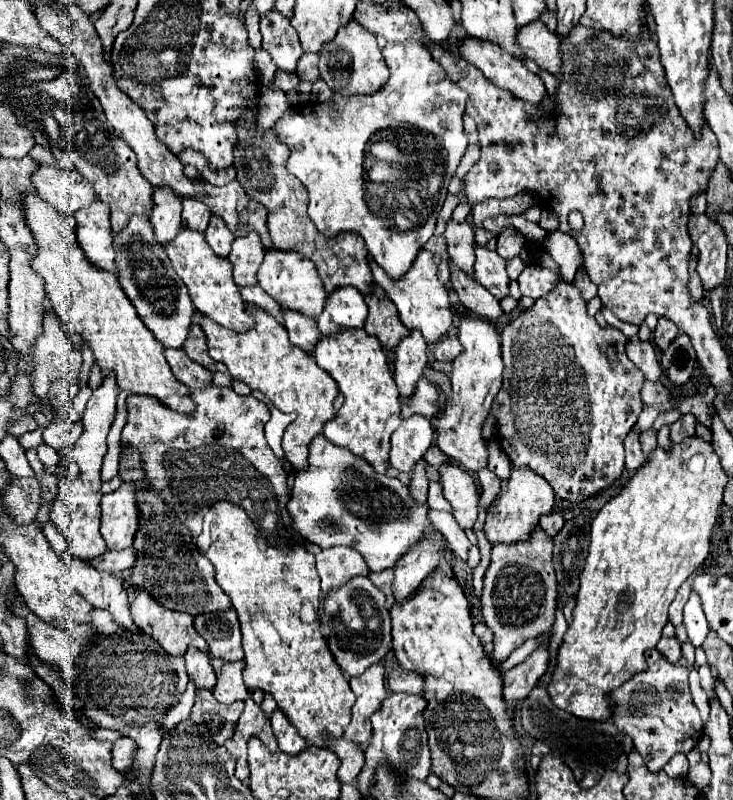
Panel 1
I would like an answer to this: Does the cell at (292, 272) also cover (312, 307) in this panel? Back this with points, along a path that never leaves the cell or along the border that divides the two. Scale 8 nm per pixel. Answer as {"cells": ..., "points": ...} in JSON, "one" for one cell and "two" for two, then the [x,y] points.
{"cells":"one","points":[[310,306]]}

